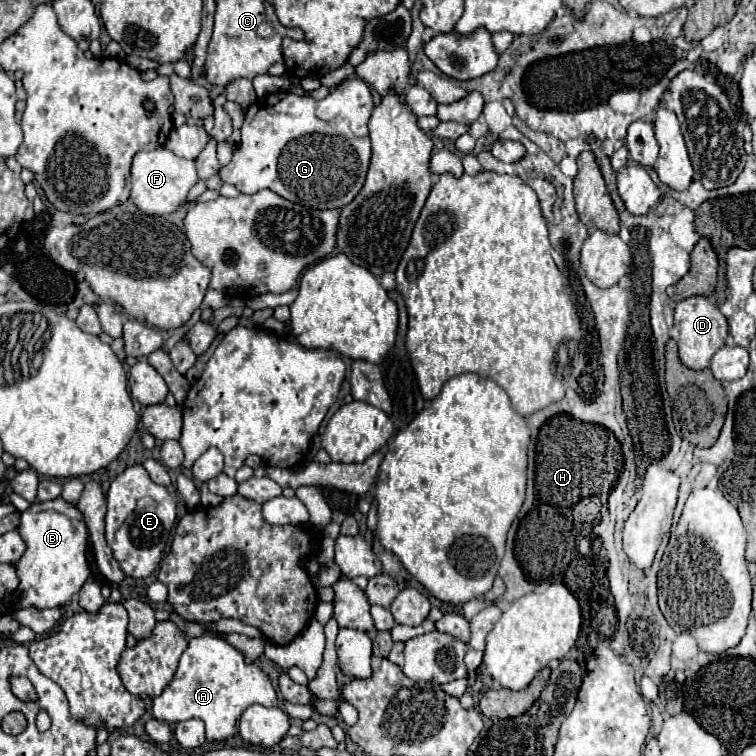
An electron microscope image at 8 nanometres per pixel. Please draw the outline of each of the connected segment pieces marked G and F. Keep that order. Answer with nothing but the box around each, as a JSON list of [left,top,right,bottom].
[[220,77,374,209],[130,147,196,215]]

